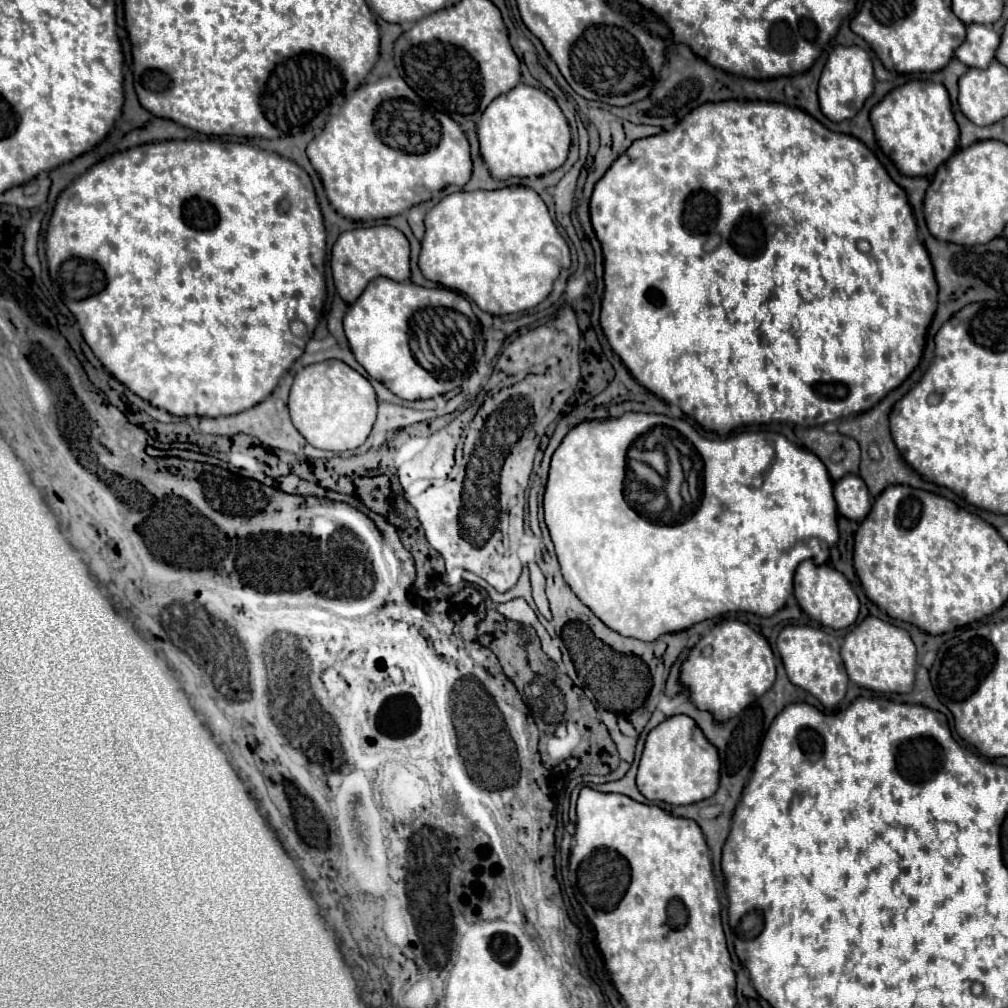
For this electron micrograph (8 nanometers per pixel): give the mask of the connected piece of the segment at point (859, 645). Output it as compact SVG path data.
M867 617L851 633L847 633L841 647L841 659L847 669L847 675L857 685L871 691L889 691L889 693L909 693L915 683L917 653L915 643L909 633L901 627L895 627L877 617Z

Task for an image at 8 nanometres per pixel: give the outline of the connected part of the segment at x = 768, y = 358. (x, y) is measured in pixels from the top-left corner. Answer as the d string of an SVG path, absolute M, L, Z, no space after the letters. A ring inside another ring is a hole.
M719 101L719 103L705 103L705 105L697 107L697 111L691 111L689 115L685 115L685 119L681 123L677 123L675 129L637 139L623 155L619 155L617 161L613 163L613 167L609 167L609 171L595 183L591 203L589 203L589 213L591 213L591 225L593 225L595 235L603 247L603 257L605 257L605 295L603 295L603 305L601 305L601 327L603 327L603 333L605 333L609 345L621 357L621 361L627 365L627 369L637 379L637 383L645 385L651 393L655 393L665 403L677 405L685 415L695 419L709 433L729 435L737 427L751 425L751 423L771 423L771 421L795 423L795 425L803 425L803 427L821 427L821 425L835 421L839 417L871 409L889 391L897 389L921 361L923 347L925 347L925 333L927 333L927 327L937 311L937 281L933 275L933 265L931 265L929 253L917 235L917 225L913 219L913 209L909 205L907 191L903 187L899 187L889 177L885 167L879 163L879 159L871 153L871 149L863 141L859 141L853 135L829 131L817 119L813 119L809 113L805 113L797 107L789 107L783 103L769 103L769 101ZM859 239L867 239L871 243L869 253L861 253L857 249Z

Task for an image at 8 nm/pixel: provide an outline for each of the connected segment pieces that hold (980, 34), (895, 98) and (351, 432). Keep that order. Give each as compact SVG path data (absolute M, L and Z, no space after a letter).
M967 25L967 37L957 47L955 57L967 67L987 67L1001 43L1001 37L989 25Z
M909 81L873 107L871 123L883 153L899 167L901 173L911 177L931 177L941 163L955 151L959 141L959 127L955 123L947 89L933 81Z
M331 359L303 367L291 385L289 413L297 431L317 449L345 451L365 443L377 417L377 395L369 379Z

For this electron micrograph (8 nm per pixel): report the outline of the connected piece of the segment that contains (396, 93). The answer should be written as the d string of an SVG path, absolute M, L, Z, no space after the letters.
M383 77L357 87L349 99L331 109L327 125L314 133L307 155L323 181L333 209L353 221L375 221L399 215L413 205L429 201L447 185L463 187L473 173L469 141L459 123L433 111L401 77Z

